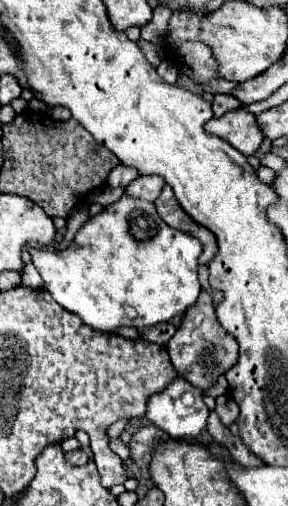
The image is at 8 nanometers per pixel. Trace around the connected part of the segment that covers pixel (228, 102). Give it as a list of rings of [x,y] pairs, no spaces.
[[[215,95],[211,105],[213,105],[213,115],[215,115],[215,117],[221,117],[221,115],[225,115],[227,111],[233,111],[233,109],[241,107],[241,101],[237,101],[237,99],[231,97],[231,95]]]

